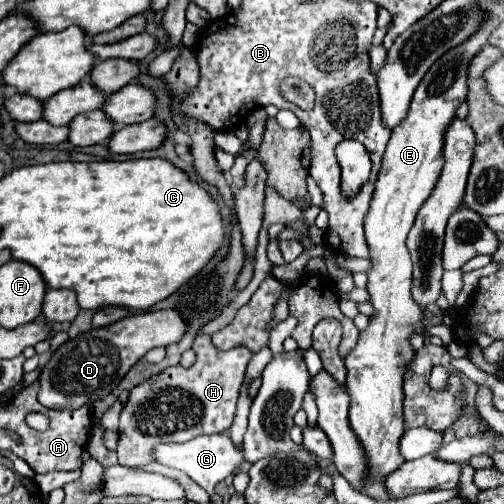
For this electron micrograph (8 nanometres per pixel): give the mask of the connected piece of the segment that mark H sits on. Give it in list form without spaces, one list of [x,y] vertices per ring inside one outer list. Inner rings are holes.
[[[204,334],[194,340],[192,350],[196,352],[194,366],[170,366],[130,390],[130,400],[120,414],[118,462],[122,466],[140,468],[156,462],[154,448],[160,442],[188,442],[200,434],[224,432],[232,424],[238,390],[252,352],[248,348],[220,352]]]

